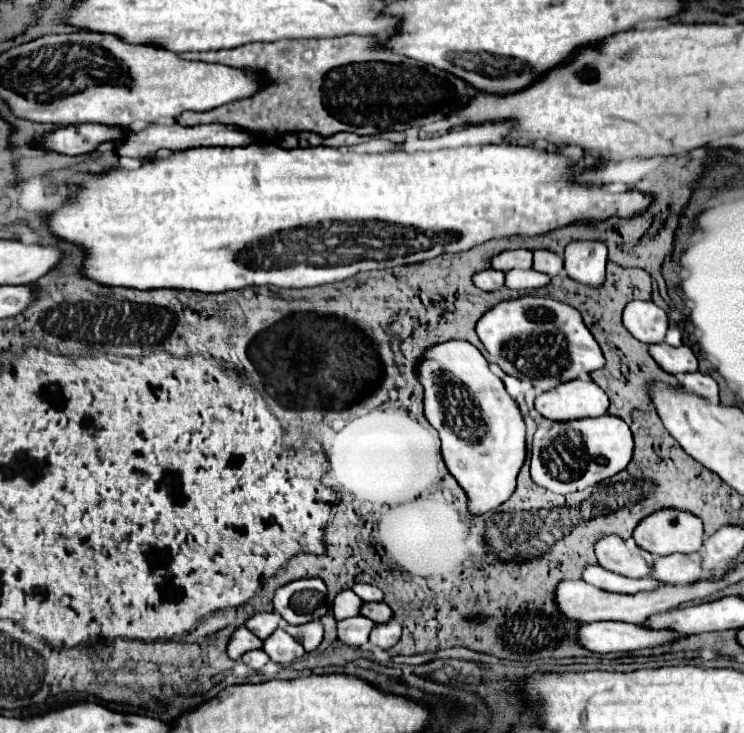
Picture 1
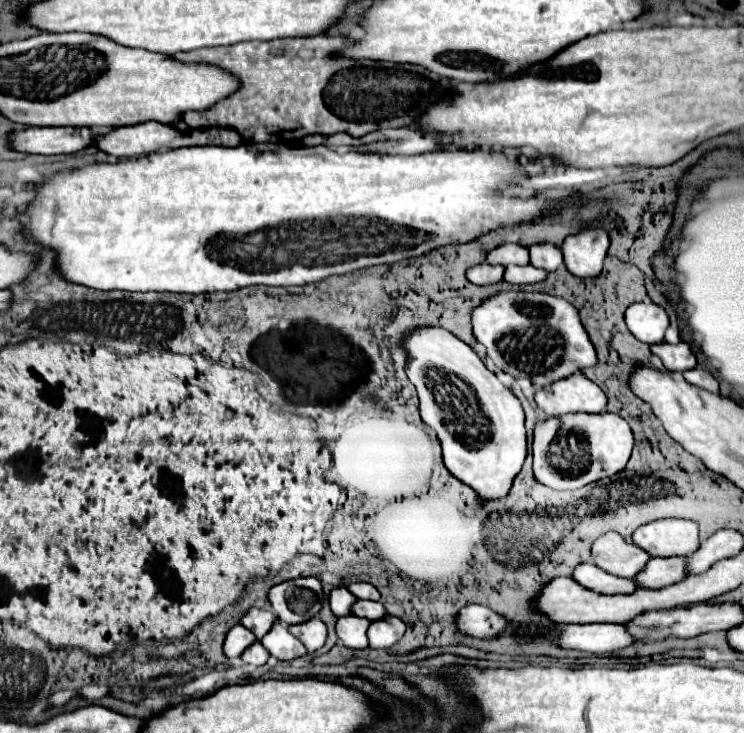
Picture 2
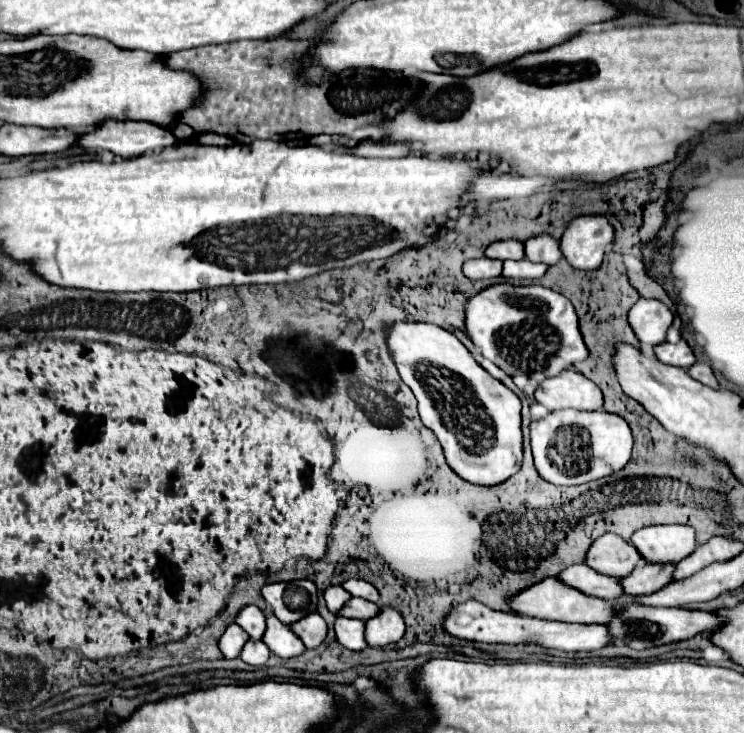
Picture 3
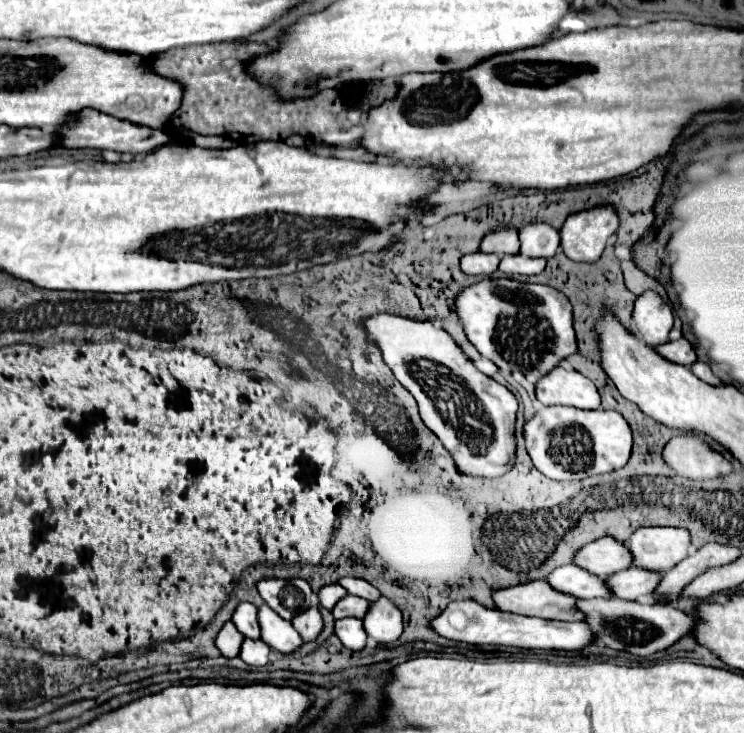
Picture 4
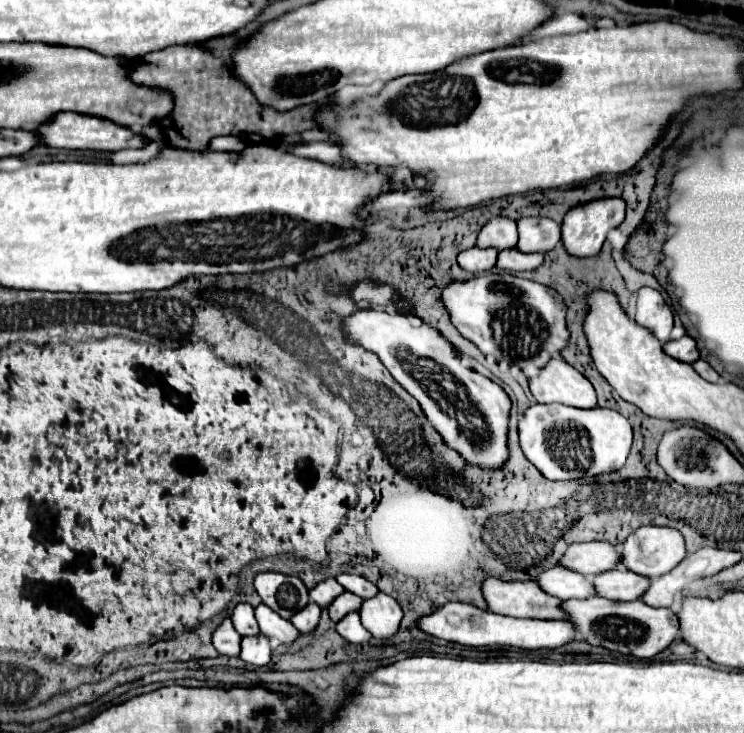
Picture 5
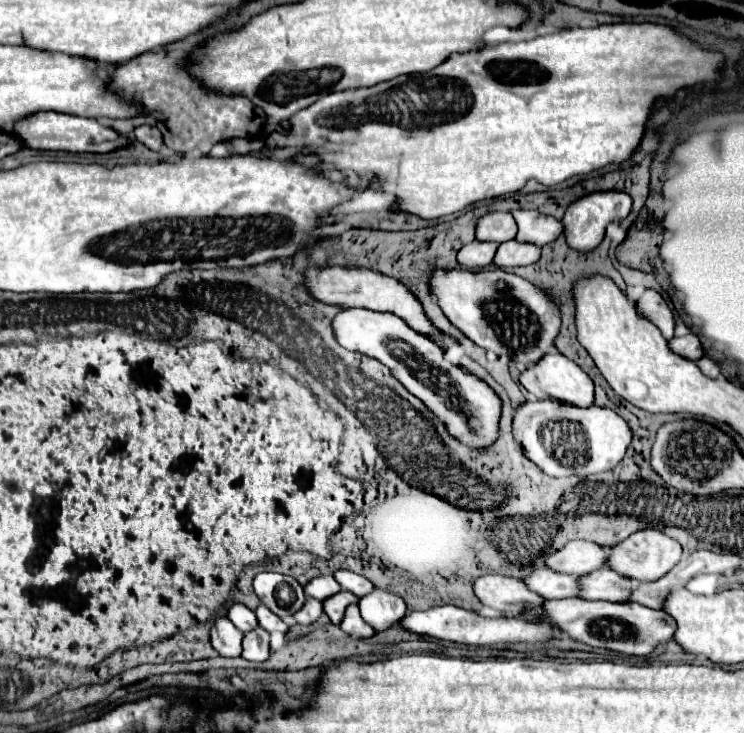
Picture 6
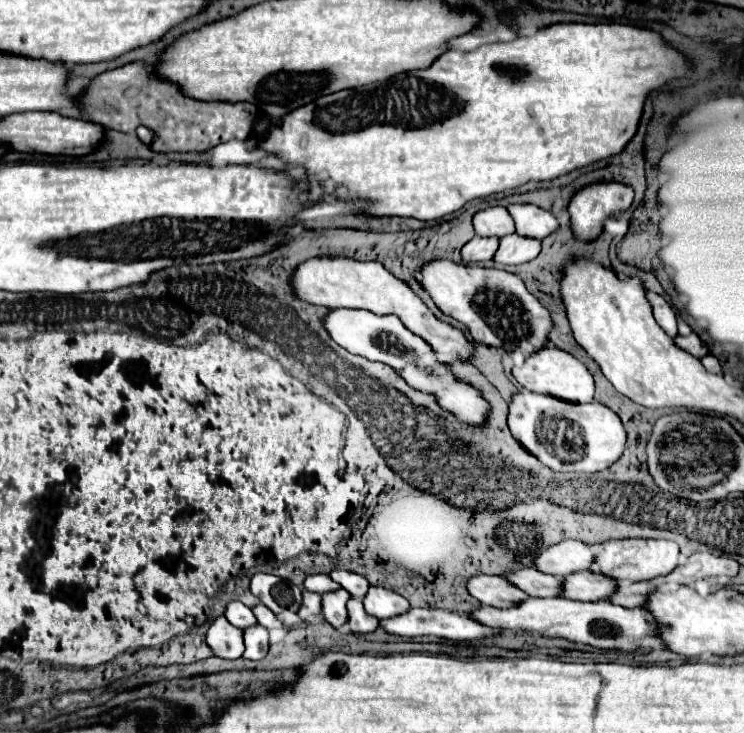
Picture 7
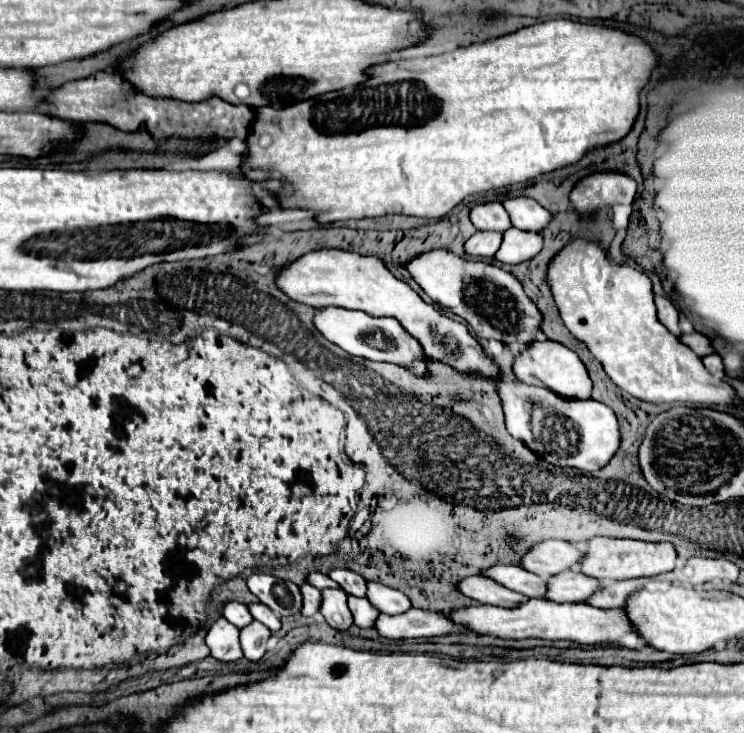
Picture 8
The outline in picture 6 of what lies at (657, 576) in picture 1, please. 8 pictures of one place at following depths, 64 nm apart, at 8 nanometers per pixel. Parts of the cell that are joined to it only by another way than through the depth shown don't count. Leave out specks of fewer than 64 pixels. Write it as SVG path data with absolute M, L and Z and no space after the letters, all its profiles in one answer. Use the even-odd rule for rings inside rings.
M600 568L590 572L588 576L580 576L578 584L578 598L608 602L624 602L624 596L628 596L628 588L632 588L632 580L618 576L610 568Z

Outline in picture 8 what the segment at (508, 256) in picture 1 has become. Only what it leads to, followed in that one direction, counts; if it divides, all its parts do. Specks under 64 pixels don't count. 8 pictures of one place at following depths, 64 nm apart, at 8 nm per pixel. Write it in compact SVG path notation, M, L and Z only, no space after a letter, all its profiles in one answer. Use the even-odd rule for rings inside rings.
M486 202L486 204L476 204L470 210L470 220L478 230L494 230L494 232L504 232L512 226L508 212L500 202Z

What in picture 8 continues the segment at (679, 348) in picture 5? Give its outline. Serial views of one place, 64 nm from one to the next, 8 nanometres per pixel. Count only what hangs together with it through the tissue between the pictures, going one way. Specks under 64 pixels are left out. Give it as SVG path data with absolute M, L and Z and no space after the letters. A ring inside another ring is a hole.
M700 332L684 334L684 336L680 336L680 340L682 340L684 344L688 344L700 358L702 358L702 356L708 356L708 354L714 354L714 348L712 348L712 344L710 344L710 338L704 336L704 334L700 334Z

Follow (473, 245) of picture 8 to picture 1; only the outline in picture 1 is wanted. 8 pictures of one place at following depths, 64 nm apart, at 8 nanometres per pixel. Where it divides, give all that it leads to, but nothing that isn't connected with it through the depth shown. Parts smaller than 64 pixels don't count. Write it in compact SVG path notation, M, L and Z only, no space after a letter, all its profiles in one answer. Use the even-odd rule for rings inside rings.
M488 268L488 270L476 272L476 276L472 276L472 282L474 282L480 290L492 292L492 290L504 286L504 272L494 270L494 268Z

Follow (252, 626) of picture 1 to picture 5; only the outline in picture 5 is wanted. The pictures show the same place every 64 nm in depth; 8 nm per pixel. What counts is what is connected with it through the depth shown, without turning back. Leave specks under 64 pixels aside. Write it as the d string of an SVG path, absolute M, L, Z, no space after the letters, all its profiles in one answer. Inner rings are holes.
M236 604L230 616L234 628L242 636L256 636L258 622L254 618L254 608L250 604Z

